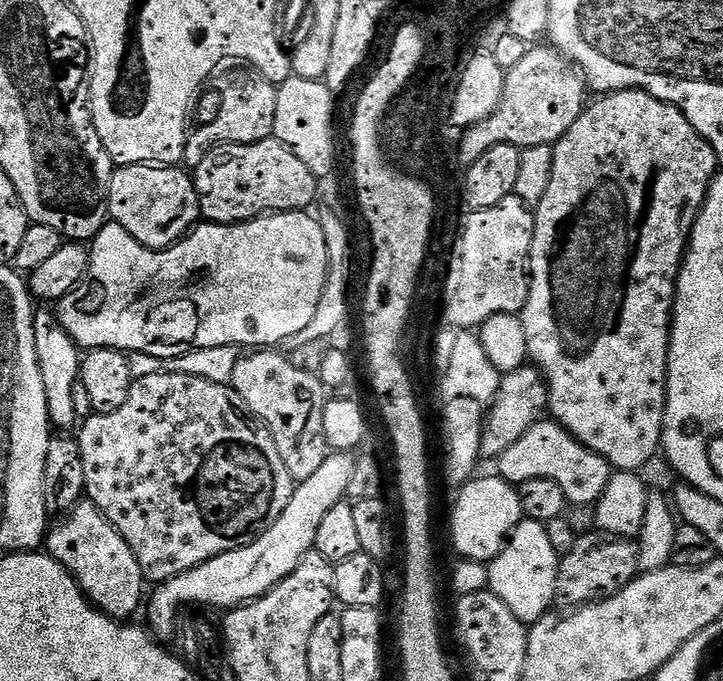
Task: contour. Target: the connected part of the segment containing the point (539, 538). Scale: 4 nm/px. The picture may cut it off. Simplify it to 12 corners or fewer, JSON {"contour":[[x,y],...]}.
{"contour":[[524,518],[488,586],[531,626],[553,611],[560,556]]}

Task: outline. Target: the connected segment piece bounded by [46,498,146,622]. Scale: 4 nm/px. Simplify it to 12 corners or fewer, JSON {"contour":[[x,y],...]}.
{"contour":[[81,499],[46,552],[92,607],[128,622],[146,581],[126,538]]}

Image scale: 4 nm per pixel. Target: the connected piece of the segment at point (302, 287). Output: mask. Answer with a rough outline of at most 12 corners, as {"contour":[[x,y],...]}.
{"contour":[[315,215],[109,222],[58,301],[81,350],[268,350],[328,281]]}

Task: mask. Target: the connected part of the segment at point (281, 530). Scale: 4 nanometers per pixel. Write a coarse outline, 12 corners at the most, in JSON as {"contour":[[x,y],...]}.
{"contour":[[333,451],[258,539],[159,585],[146,624],[171,637],[187,604],[265,596],[313,551],[356,456]]}

